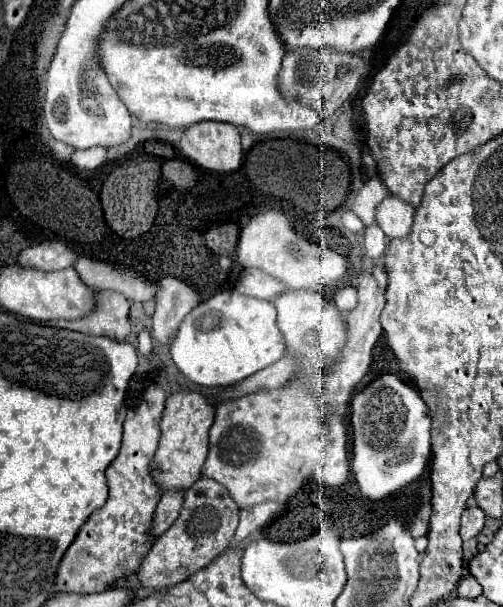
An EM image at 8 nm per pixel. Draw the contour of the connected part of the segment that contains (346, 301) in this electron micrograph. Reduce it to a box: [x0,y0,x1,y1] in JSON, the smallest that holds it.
[335,286,357,314]

